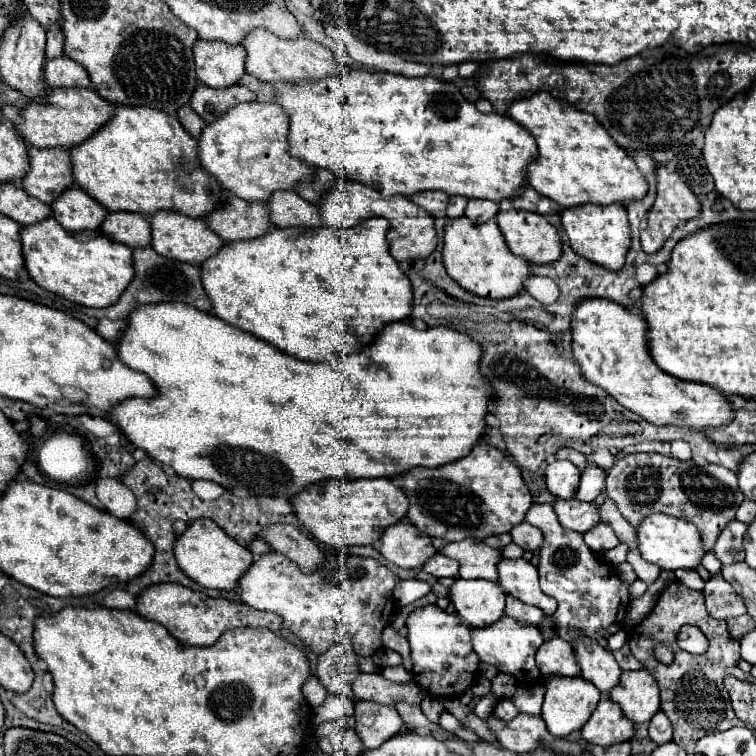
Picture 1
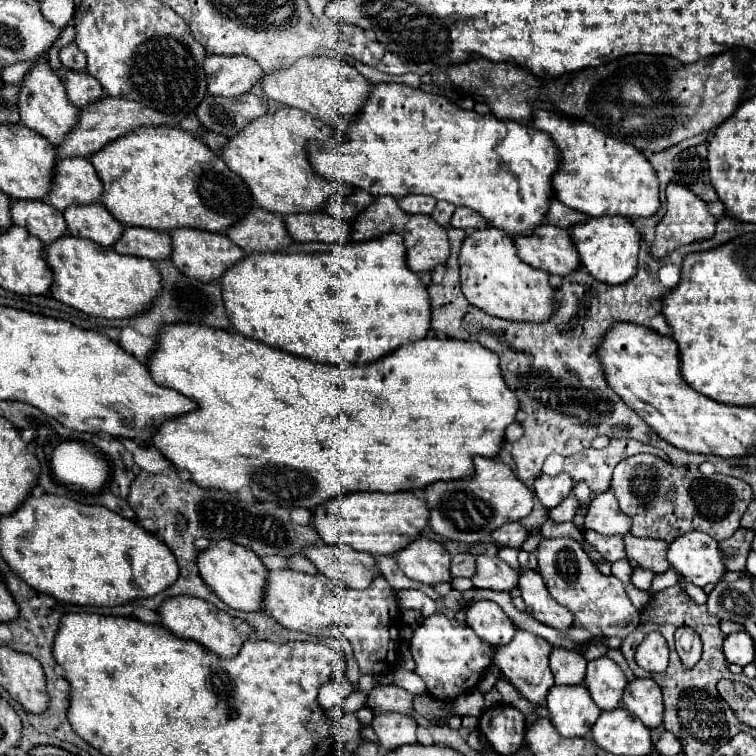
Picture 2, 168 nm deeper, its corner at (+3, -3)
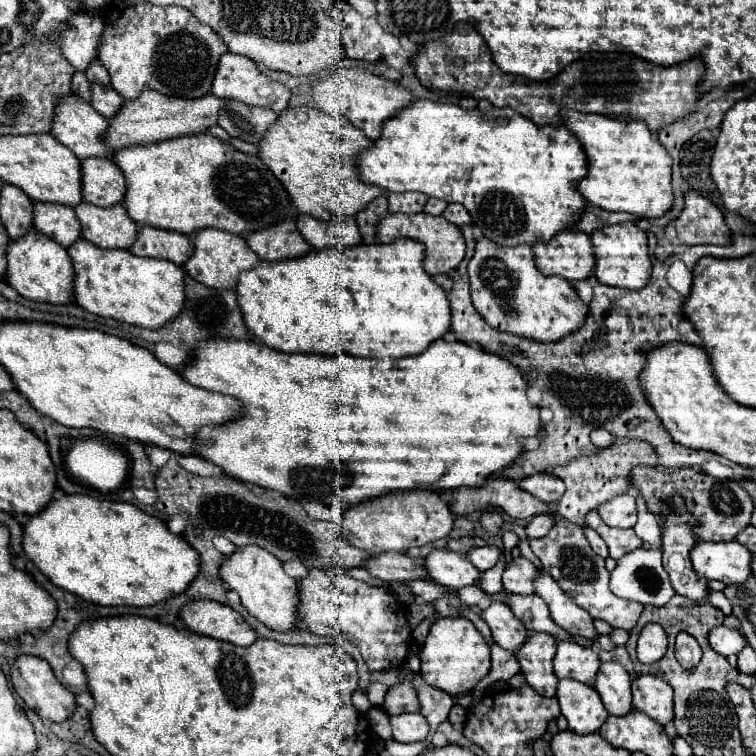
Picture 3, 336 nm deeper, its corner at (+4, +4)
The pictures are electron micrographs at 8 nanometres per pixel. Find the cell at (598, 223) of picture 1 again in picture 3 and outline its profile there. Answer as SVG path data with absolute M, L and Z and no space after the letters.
M618 223L618 225L604 225L590 233L590 241L594 247L596 267L594 275L600 283L624 289L640 289L648 283L650 275L650 257L648 257L648 239L642 229L634 223Z

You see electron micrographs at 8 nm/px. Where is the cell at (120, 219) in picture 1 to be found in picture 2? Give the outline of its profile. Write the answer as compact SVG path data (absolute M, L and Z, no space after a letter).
M127 226L121 240L113 246L115 252L119 254L129 254L129 256L139 256L139 258L149 258L149 260L169 260L173 252L171 236L169 232L159 232L151 228L137 228L137 226Z

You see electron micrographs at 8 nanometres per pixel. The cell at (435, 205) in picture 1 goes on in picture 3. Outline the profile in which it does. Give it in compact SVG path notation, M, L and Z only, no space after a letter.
M390 193L388 197L388 211L394 213L420 213L426 205L424 193Z

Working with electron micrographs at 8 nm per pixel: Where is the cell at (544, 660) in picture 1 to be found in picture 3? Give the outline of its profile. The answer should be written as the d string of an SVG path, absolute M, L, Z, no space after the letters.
M560 641L556 655L552 659L554 675L558 679L570 677L588 685L594 685L594 673L598 671L600 659L594 649L572 643L572 641Z

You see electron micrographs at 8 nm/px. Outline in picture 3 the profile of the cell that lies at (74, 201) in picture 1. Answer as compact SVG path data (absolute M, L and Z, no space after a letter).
M80 203L74 211L82 225L82 237L102 249L128 249L138 233L138 225L128 217L124 205L94 207Z

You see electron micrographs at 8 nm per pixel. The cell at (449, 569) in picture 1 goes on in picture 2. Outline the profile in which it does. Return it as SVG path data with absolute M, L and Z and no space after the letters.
M455 554L453 562L451 562L451 576L463 576L463 578L471 578L475 574L475 556L471 554Z

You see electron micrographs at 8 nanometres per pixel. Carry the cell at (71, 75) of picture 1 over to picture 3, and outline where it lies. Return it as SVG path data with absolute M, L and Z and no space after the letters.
M90 83L90 105L102 115L102 117L112 117L120 105L122 105L122 97L112 89L112 87L102 87L96 83Z

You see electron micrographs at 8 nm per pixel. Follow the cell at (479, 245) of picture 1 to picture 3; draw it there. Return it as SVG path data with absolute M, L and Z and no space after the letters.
M486 237L480 239L468 263L468 277L476 311L498 331L548 343L578 329L588 313L566 279L546 277L536 269L530 245L502 247Z

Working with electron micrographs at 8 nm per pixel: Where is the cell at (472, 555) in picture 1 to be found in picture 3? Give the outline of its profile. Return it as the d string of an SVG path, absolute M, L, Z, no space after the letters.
M512 557L510 563L506 565L504 573L502 573L502 583L504 589L510 593L520 593L520 595L528 595L534 593L532 589L532 579L534 573L538 569L524 557Z

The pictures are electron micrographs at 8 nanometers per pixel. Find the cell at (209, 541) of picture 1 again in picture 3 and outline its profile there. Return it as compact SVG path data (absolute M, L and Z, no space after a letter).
M258 545L236 547L232 555L228 555L220 565L220 579L228 585L228 589L240 595L246 611L262 621L266 627L274 631L288 631L296 627L296 603L298 603L298 581L288 577L282 569L282 561L278 561L272 553Z

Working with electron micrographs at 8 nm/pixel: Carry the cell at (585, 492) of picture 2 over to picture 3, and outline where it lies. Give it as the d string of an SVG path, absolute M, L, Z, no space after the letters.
M594 509L586 513L586 525L592 527L606 541L612 559L620 559L622 555L626 555L626 553L630 553L642 545L642 541L636 537L636 533L632 529L608 527L606 523L602 523L598 511L594 511Z

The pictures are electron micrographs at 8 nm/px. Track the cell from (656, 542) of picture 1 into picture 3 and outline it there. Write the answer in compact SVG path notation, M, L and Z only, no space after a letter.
M698 539L690 549L690 561L694 571L704 579L718 579L726 585L742 583L750 571L752 553L738 541L704 541Z

